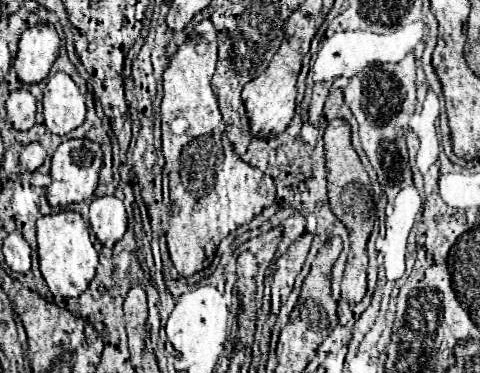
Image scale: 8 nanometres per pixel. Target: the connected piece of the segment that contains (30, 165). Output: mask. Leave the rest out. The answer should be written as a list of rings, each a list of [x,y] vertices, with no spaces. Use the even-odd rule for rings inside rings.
[[[30,143],[22,149],[22,155],[20,155],[20,165],[26,169],[26,171],[36,171],[46,159],[46,149],[40,145],[40,143]]]

